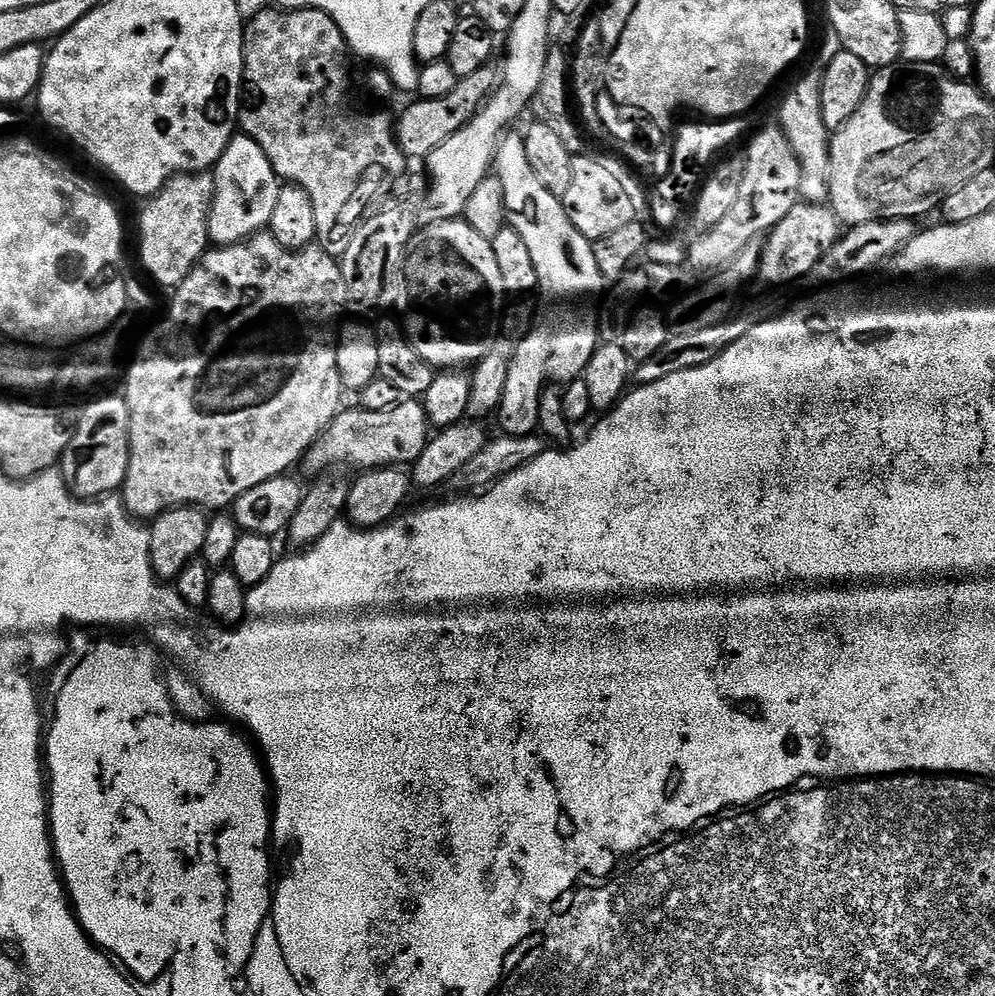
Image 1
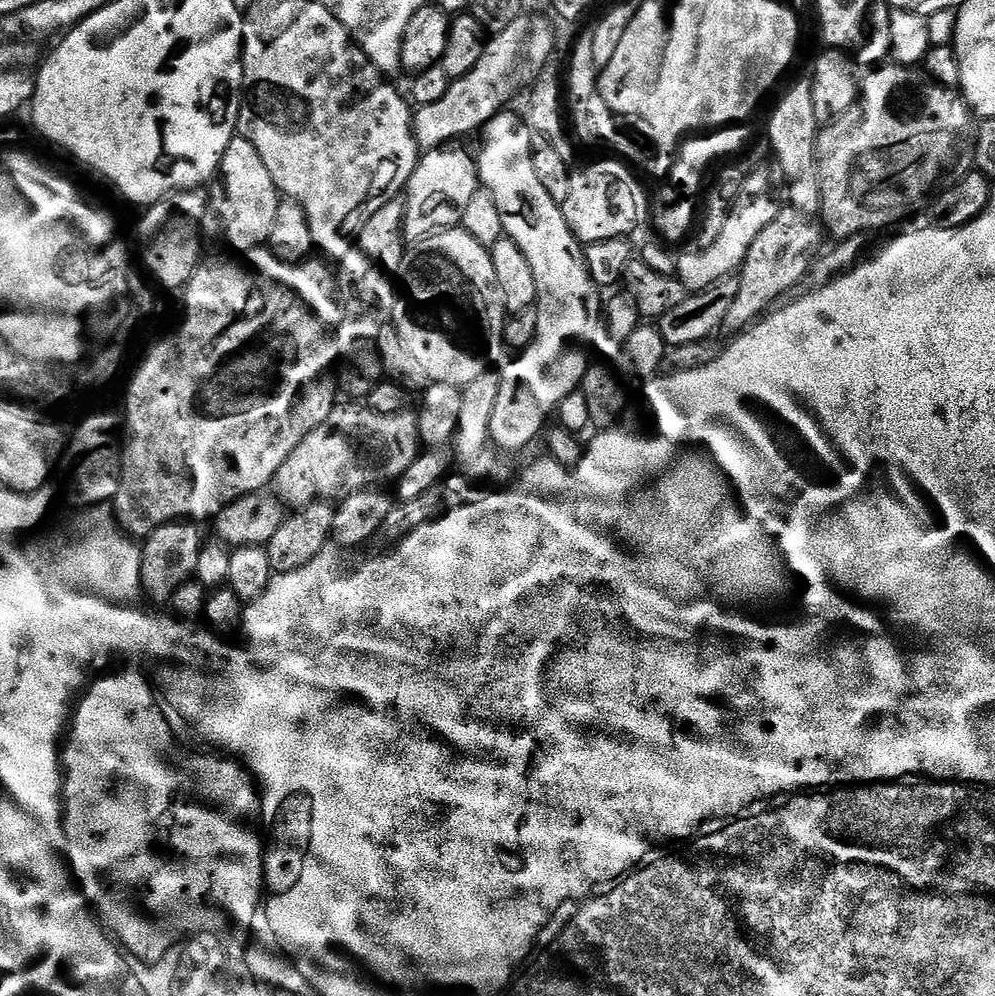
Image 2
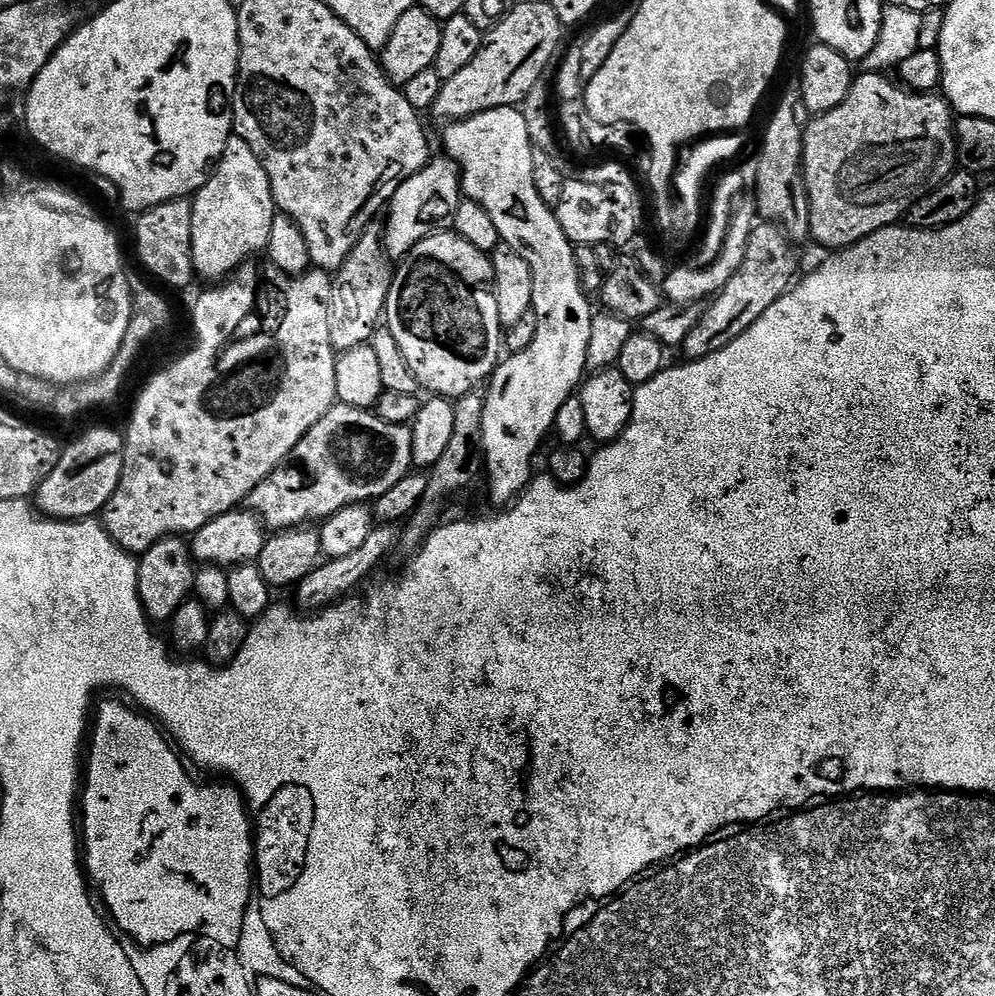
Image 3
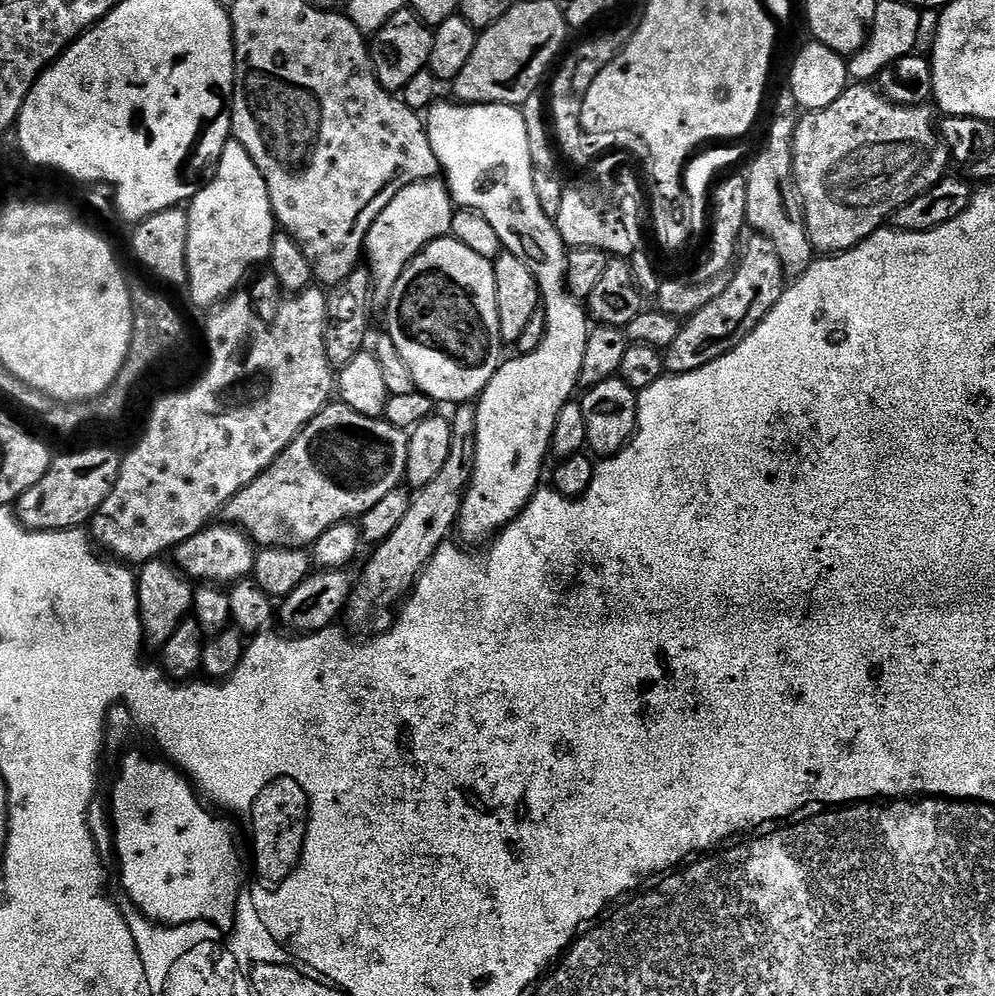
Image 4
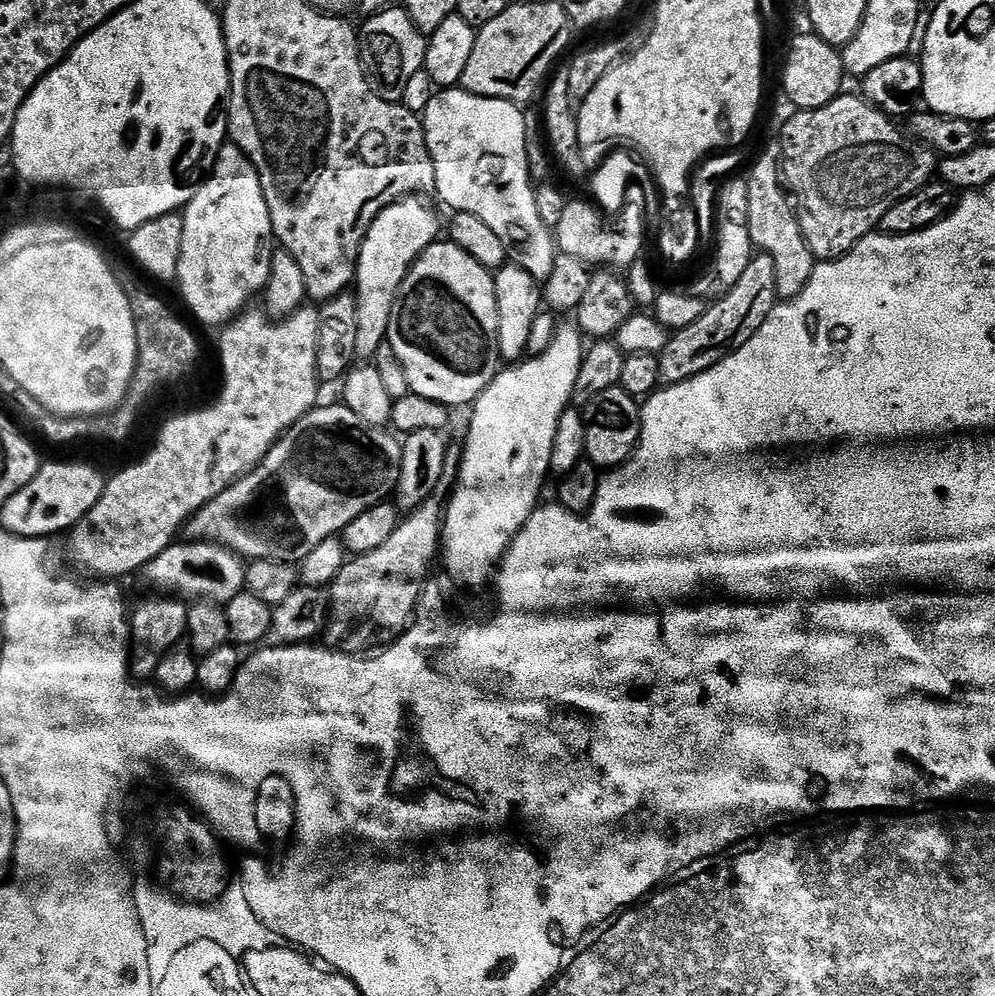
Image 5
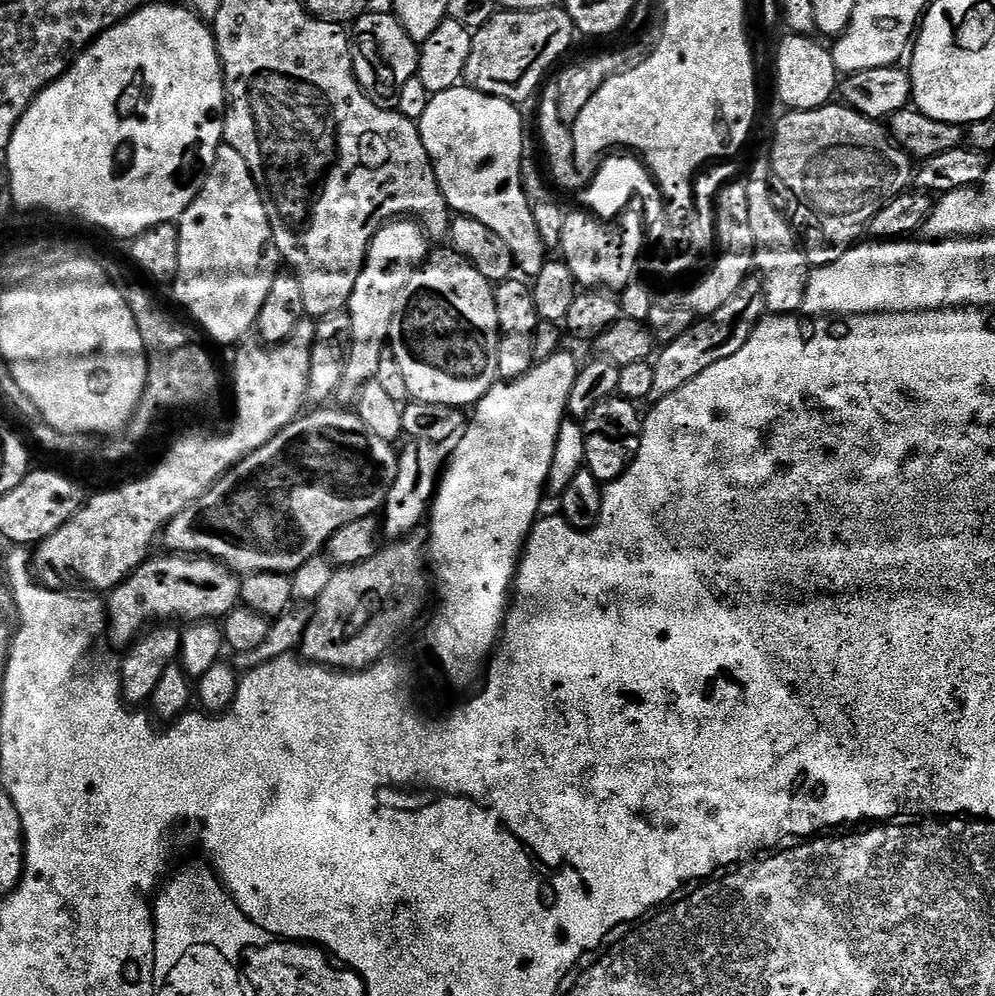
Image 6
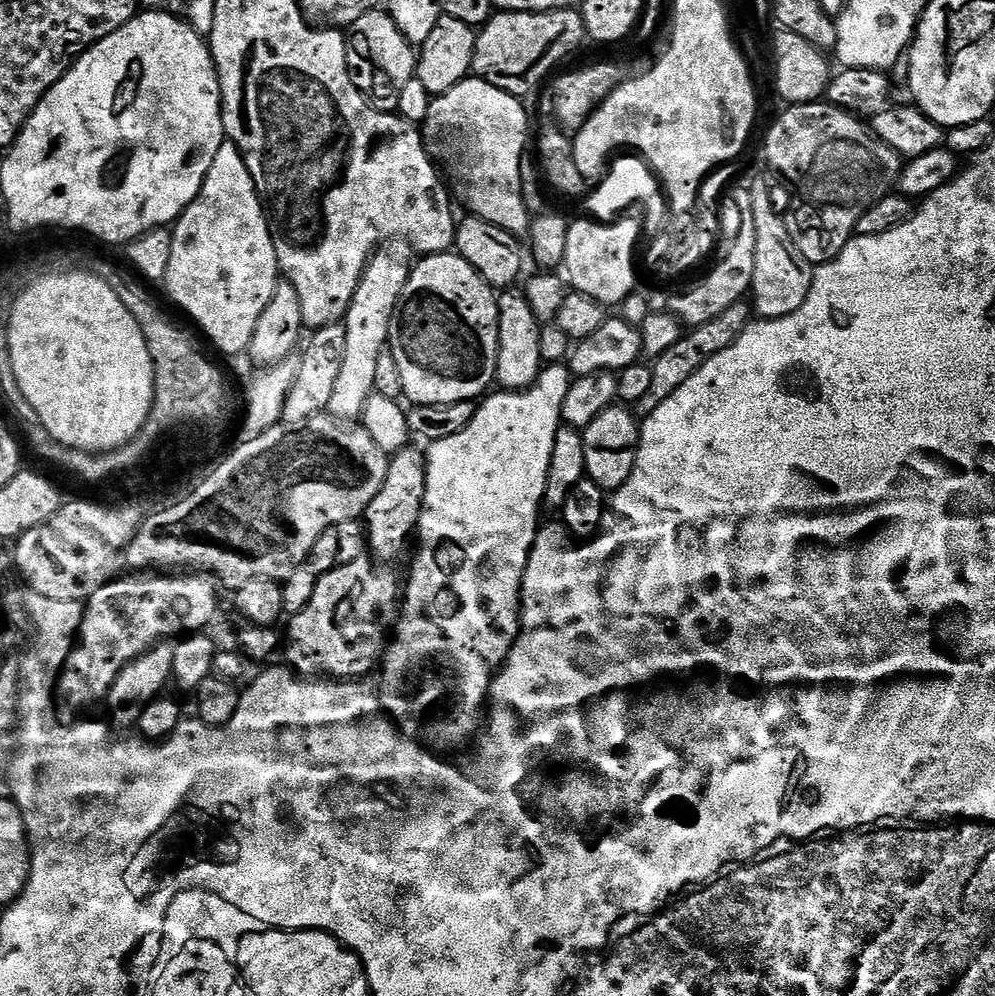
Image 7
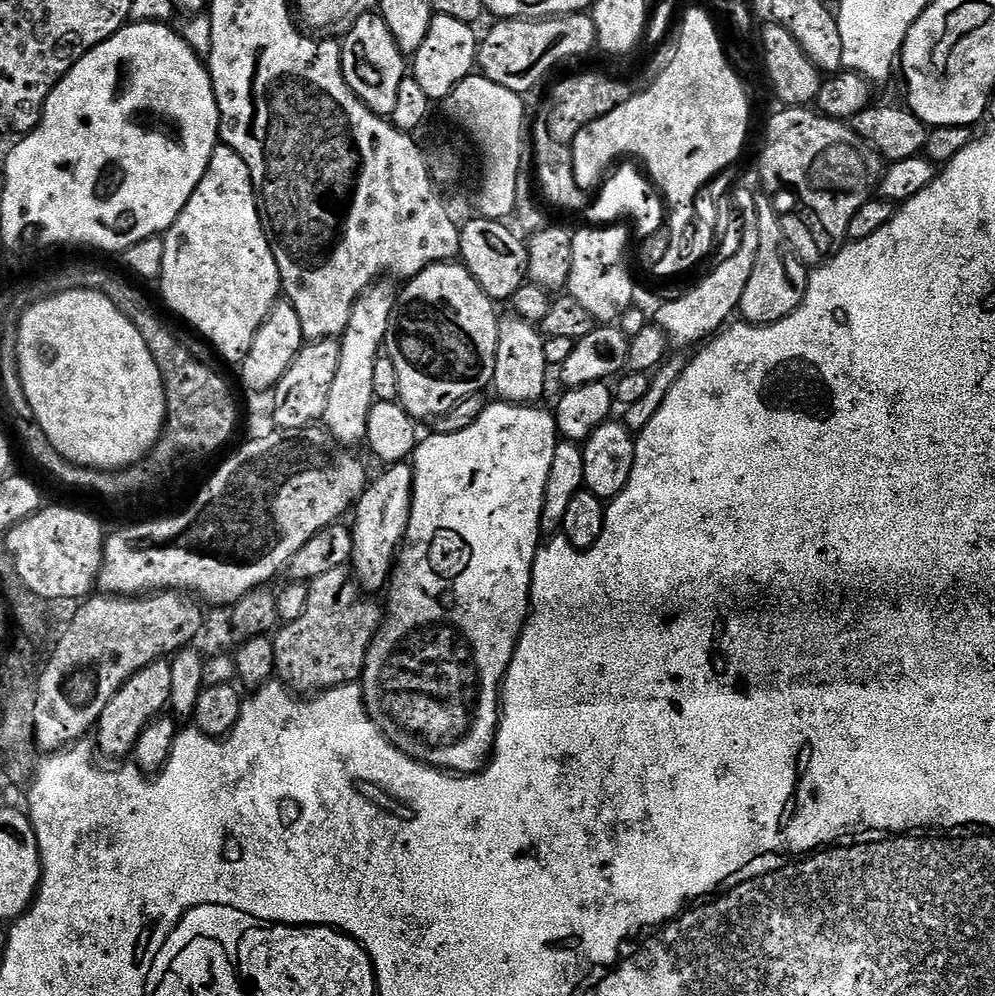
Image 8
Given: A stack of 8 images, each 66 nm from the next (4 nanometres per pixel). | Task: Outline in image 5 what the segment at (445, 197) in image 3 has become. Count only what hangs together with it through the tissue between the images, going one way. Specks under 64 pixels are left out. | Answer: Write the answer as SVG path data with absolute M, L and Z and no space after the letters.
M413 194L386 206L374 218L370 230L360 247L356 263L354 295L358 306L358 334L354 337L356 355L360 358L375 357L378 346L386 343L390 326L390 310L406 274L427 248L442 236L442 224L427 199Z

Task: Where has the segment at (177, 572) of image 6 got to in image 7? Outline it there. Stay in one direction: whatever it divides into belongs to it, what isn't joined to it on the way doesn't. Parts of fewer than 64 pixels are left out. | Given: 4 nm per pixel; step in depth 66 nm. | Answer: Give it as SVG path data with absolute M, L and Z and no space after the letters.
M192 570L187 574L128 575L132 576L124 574L109 580L84 604L84 623L54 684L58 696L60 691L72 708L88 708L99 700L101 703L114 686L114 678L131 660L160 640L203 633L216 616L221 589L209 573Z

